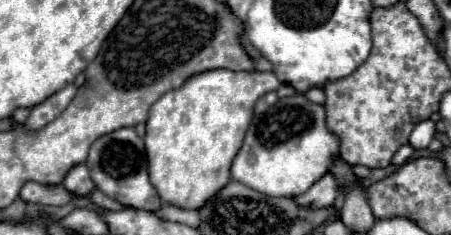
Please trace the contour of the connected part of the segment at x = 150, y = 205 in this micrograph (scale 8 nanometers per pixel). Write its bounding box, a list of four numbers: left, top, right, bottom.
[86,128,162,212]

